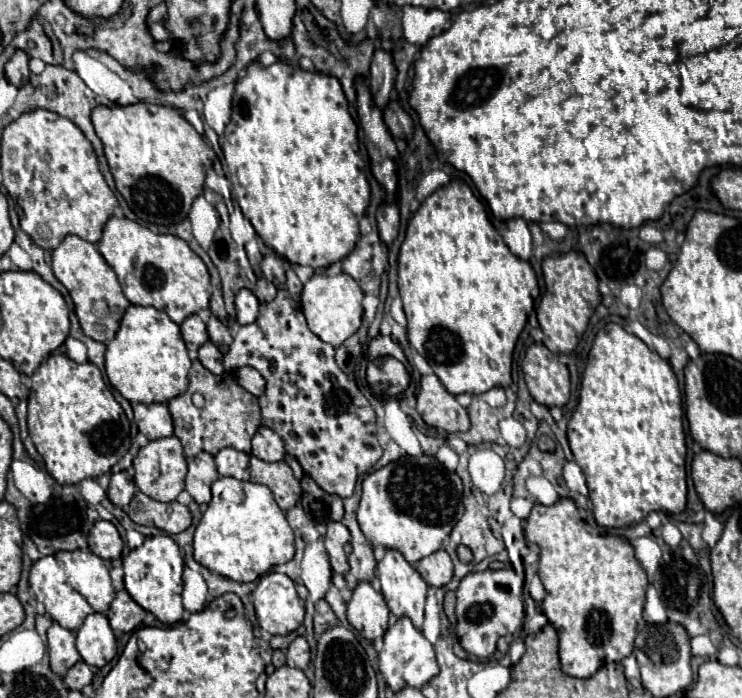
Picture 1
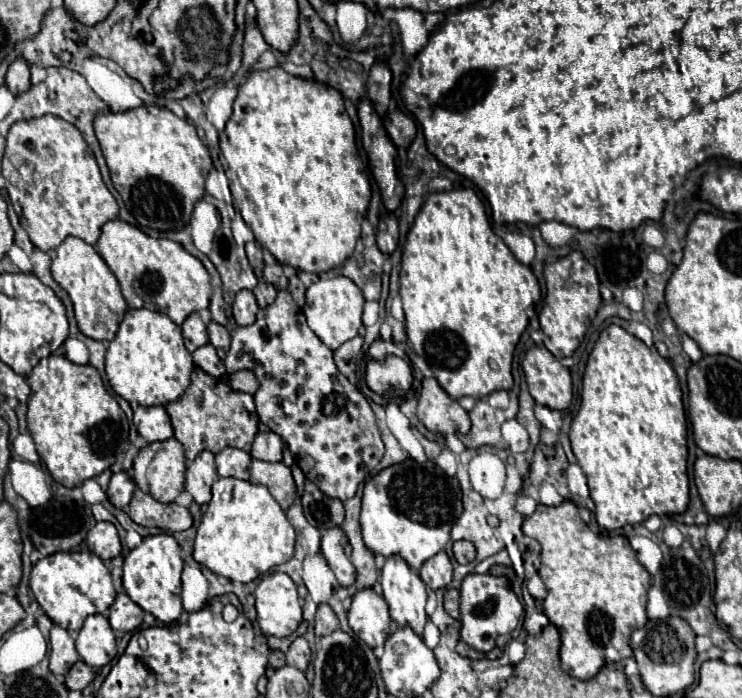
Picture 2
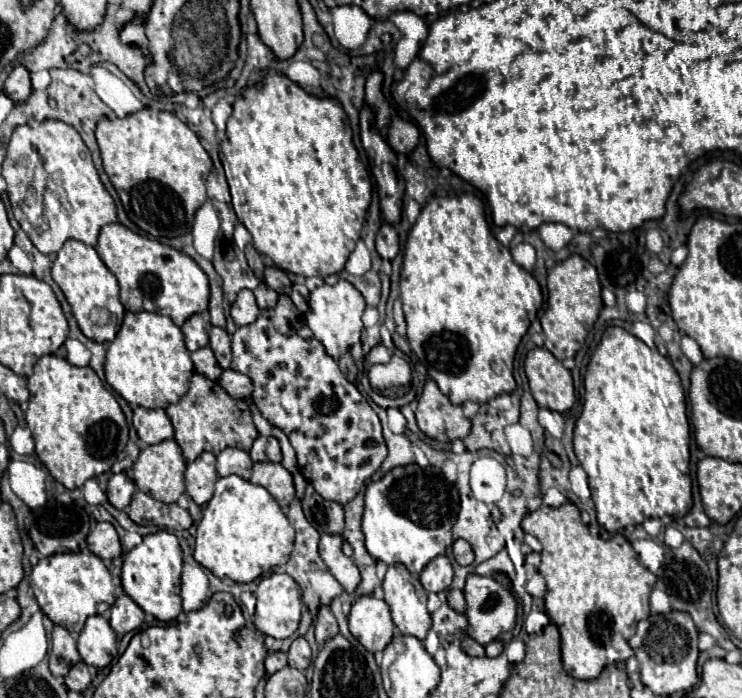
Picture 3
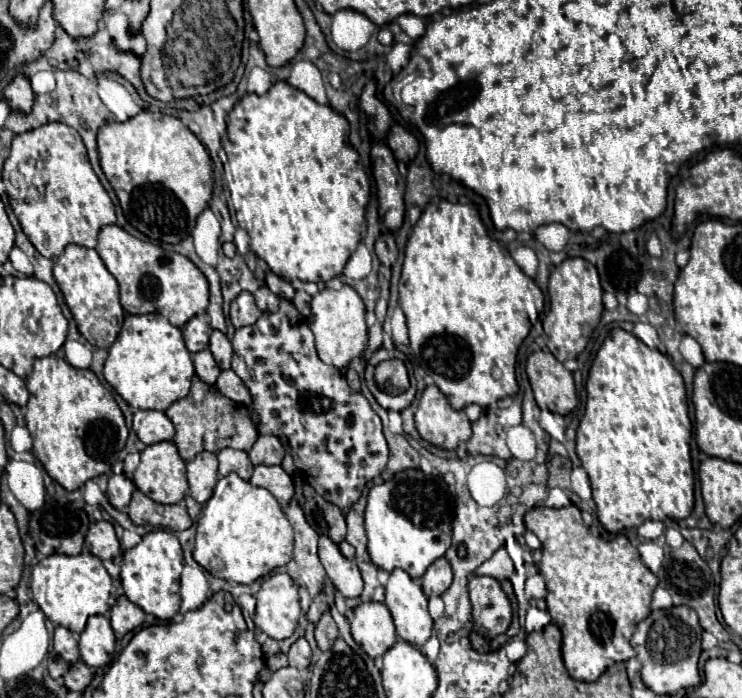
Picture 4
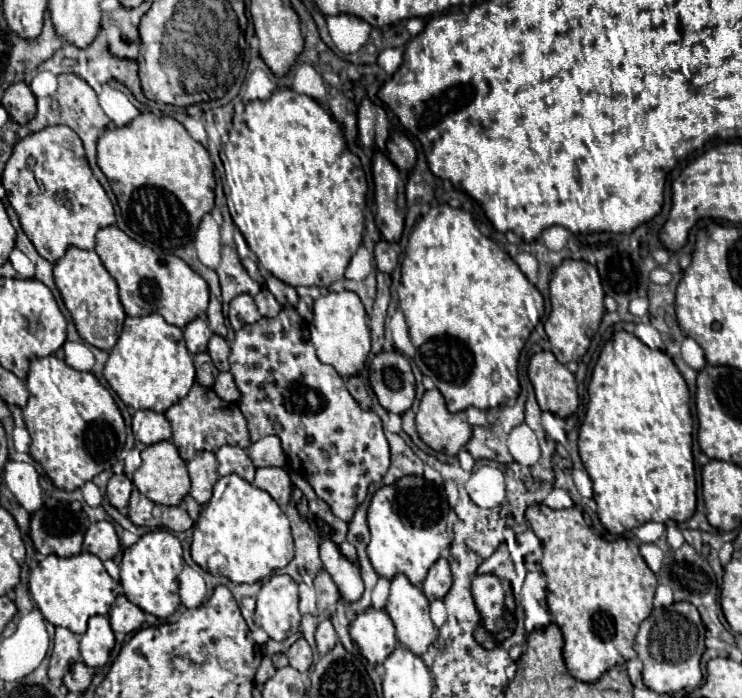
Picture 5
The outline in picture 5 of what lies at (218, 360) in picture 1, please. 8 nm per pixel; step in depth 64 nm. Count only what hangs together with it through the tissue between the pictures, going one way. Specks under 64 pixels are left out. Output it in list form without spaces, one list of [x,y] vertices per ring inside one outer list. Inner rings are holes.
[[[204,352],[204,354],[196,354],[194,356],[194,366],[196,366],[196,382],[204,388],[212,388],[216,376],[220,374],[216,370],[216,366],[212,364],[210,356]]]

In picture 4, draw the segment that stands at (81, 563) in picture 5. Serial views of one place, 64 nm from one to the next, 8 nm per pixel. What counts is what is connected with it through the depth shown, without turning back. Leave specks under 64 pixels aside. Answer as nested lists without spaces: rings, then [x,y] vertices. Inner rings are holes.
[[[82,552],[78,556],[46,556],[34,566],[30,588],[34,594],[34,602],[40,606],[50,622],[78,634],[84,630],[88,616],[106,614],[116,602],[116,588],[110,574],[90,552]]]

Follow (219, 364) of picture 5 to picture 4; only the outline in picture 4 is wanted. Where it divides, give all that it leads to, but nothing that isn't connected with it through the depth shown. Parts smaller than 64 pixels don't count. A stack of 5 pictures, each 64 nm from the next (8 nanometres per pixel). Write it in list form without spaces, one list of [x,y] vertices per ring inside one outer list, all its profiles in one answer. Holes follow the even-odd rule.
[[[212,332],[210,336],[210,352],[216,360],[216,364],[222,368],[222,370],[230,370],[230,358],[232,358],[232,344],[228,342],[228,338],[222,334],[222,332]]]

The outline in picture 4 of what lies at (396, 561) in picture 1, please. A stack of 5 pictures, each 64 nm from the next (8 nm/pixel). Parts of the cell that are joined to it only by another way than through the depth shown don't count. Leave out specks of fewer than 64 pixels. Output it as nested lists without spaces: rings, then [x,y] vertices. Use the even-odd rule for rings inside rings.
[[[400,568],[390,572],[384,604],[394,618],[396,634],[402,640],[408,640],[408,644],[422,648],[432,636],[434,622],[428,614],[428,598],[424,596],[420,584]]]

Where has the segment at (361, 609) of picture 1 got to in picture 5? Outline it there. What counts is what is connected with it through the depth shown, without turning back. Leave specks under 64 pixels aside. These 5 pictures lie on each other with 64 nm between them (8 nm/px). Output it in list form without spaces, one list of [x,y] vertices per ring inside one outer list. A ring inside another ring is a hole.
[[[368,608],[354,620],[350,626],[350,638],[372,666],[384,664],[398,644],[394,624],[386,610],[374,608]]]

